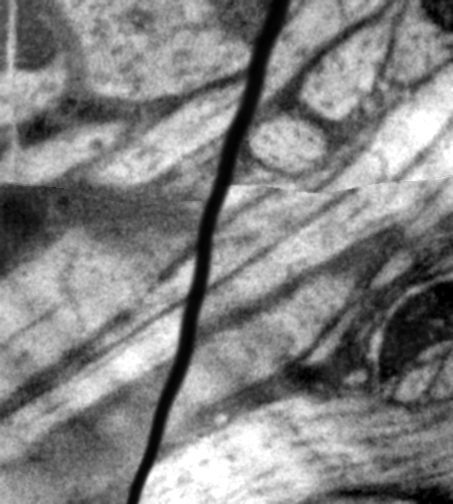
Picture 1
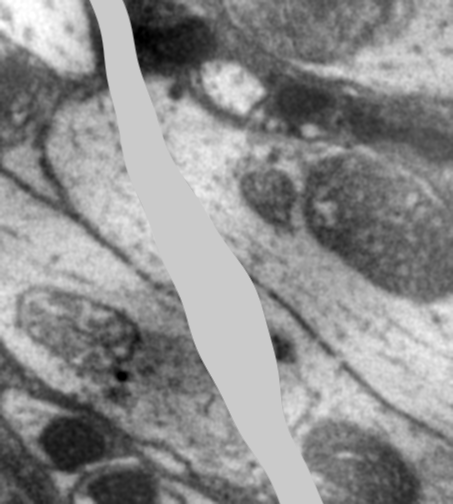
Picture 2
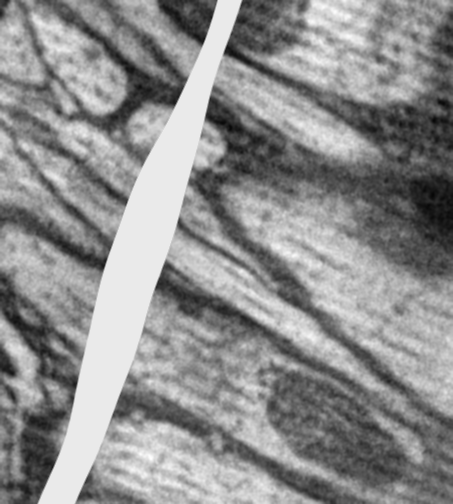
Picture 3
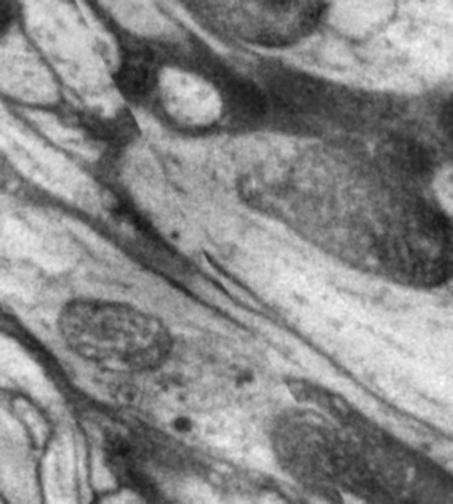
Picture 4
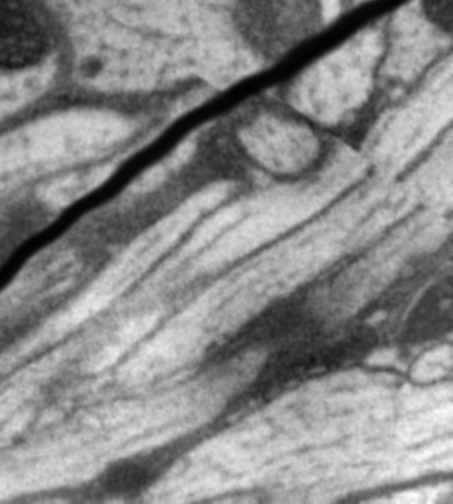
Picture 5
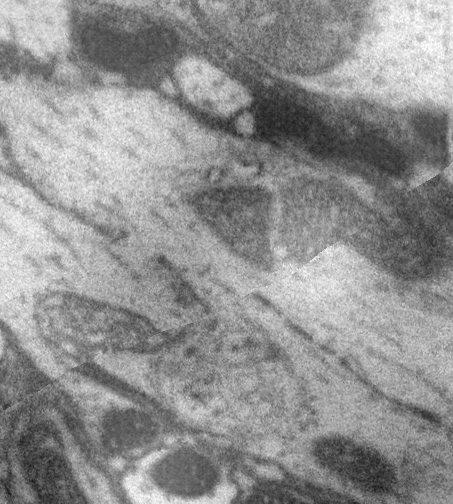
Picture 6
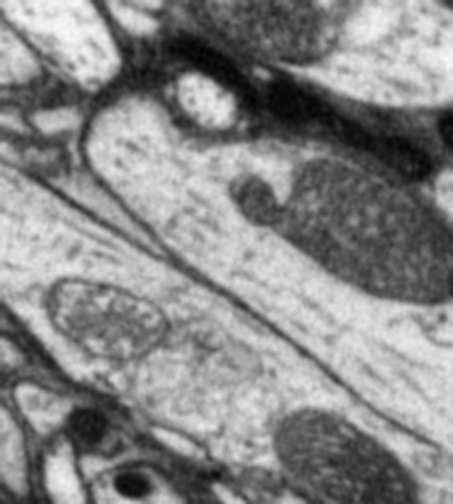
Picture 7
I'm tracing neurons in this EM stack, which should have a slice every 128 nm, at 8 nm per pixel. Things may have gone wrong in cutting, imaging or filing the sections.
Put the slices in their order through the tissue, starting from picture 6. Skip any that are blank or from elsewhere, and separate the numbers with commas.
6, 2, 7, 4, 3, 1, 5

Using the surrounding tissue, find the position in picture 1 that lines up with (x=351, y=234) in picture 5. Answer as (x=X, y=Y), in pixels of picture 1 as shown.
(x=336, y=243)

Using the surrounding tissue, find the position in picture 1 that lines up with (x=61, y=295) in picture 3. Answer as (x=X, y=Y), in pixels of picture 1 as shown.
(x=334, y=296)

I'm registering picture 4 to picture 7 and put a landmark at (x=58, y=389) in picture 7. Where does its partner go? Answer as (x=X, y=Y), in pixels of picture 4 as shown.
(x=66, y=405)

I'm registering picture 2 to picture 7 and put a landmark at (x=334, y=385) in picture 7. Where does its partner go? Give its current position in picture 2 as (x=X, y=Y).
(x=352, y=379)

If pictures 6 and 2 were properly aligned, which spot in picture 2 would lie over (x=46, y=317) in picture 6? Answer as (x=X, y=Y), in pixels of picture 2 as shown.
(x=34, y=315)

